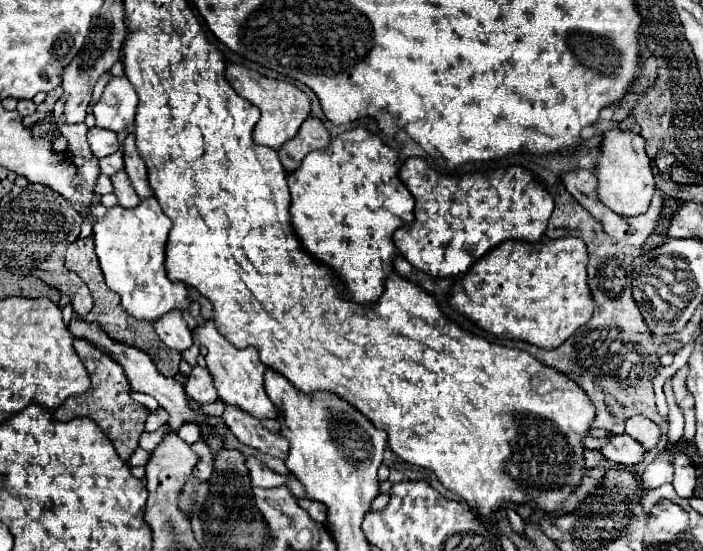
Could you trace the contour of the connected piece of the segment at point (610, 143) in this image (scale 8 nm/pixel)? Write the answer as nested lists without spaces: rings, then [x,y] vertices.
[[[612,129],[602,135],[602,155],[596,167],[598,177],[598,197],[614,213],[634,217],[646,213],[650,199],[656,191],[656,179],[652,173],[652,161],[646,155],[644,139],[632,131]]]

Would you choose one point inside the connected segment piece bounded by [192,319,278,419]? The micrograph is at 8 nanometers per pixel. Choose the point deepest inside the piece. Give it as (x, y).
(238, 375)

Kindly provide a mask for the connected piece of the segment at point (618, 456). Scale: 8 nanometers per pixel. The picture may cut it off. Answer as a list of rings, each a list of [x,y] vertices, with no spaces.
[[[626,433],[614,435],[606,447],[600,449],[606,459],[620,463],[624,467],[636,467],[636,463],[644,461],[644,447],[628,437]]]

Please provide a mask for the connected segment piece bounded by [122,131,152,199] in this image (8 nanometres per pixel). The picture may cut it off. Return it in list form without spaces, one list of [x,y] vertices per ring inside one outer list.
[[[130,131],[122,143],[124,147],[124,169],[130,175],[130,181],[138,193],[138,197],[148,197],[152,195],[152,189],[148,185],[148,173],[146,173],[146,165],[142,161],[142,157],[136,151],[136,143],[134,143],[134,133]]]

